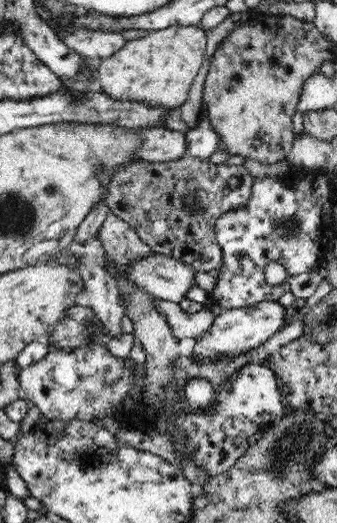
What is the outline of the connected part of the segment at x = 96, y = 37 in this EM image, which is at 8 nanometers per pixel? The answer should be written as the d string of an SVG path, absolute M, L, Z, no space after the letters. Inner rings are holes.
M78 29L63 38L64 44L80 56L100 61L118 52L128 40L112 31L90 31Z

